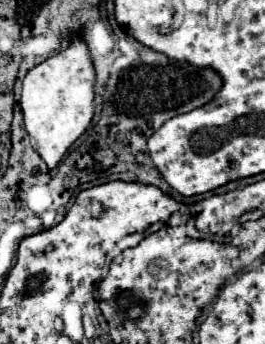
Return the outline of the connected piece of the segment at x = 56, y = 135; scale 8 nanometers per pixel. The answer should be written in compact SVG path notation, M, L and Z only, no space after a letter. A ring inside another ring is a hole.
M76 35L70 39L66 49L38 63L24 77L20 99L24 127L36 153L44 159L48 169L54 169L70 145L90 127L94 117L94 83L96 69L88 45Z

